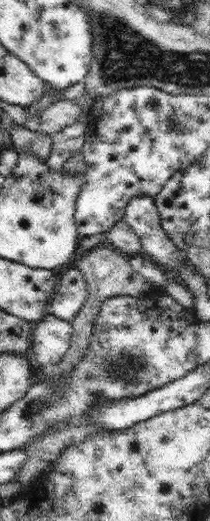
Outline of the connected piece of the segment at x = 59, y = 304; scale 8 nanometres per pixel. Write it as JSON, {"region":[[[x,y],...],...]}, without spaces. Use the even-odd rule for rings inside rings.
{"region":[[[73,268],[61,276],[58,285],[59,289],[53,296],[48,313],[72,321],[89,296],[86,279],[78,268]]]}

